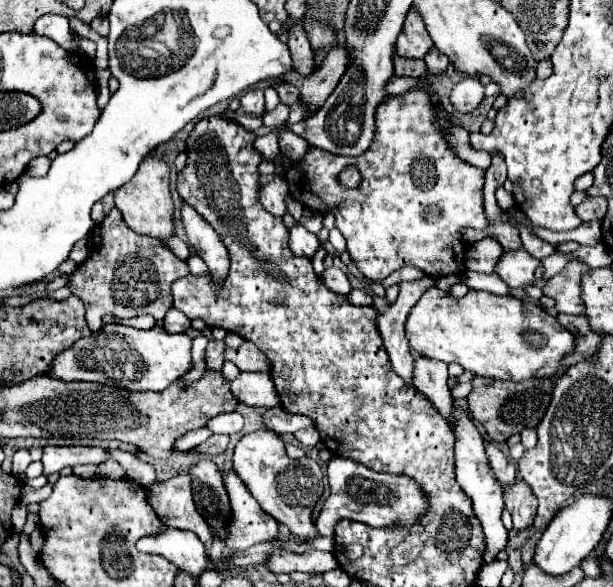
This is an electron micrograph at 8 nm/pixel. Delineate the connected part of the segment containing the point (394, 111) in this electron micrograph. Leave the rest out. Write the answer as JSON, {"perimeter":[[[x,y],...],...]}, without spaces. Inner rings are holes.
{"perimeter":[[[412,89],[412,91],[408,91],[406,95],[400,95],[400,97],[394,97],[394,95],[392,95],[386,103],[382,103],[382,105],[378,107],[376,135],[374,135],[374,141],[372,141],[372,145],[370,145],[370,149],[368,149],[366,153],[362,153],[362,155],[358,155],[358,157],[342,157],[342,155],[332,155],[332,153],[328,153],[328,151],[324,151],[324,149],[318,149],[318,147],[310,147],[308,155],[306,155],[300,163],[294,163],[294,165],[286,171],[286,181],[288,181],[288,185],[290,185],[292,197],[294,197],[296,201],[300,201],[304,207],[314,209],[314,211],[320,211],[320,213],[328,213],[328,211],[334,211],[334,213],[336,213],[336,227],[340,229],[340,233],[342,233],[344,239],[346,239],[348,253],[350,253],[352,261],[356,263],[356,267],[358,267],[358,271],[360,271],[362,275],[366,275],[368,279],[374,279],[374,281],[382,281],[382,279],[386,279],[386,275],[390,275],[390,273],[394,273],[394,271],[398,271],[398,269],[402,269],[402,267],[406,267],[406,265],[418,267],[418,269],[422,269],[426,275],[436,277],[436,279],[438,279],[438,277],[446,277],[446,275],[456,275],[456,249],[454,249],[454,247],[458,247],[458,251],[466,251],[466,243],[464,243],[464,239],[462,239],[462,229],[466,229],[466,227],[472,227],[472,229],[488,229],[488,227],[490,227],[490,221],[488,221],[488,217],[486,217],[486,213],[484,213],[484,201],[482,201],[484,171],[478,169],[478,167],[474,167],[474,165],[470,165],[470,163],[466,163],[466,161],[462,161],[462,159],[458,159],[458,157],[448,149],[444,137],[440,135],[440,125],[436,123],[434,109],[432,109],[432,103],[430,103],[430,95],[428,95],[426,91],[422,91],[422,89]],[[348,167],[356,167],[356,169],[360,171],[360,177],[362,177],[360,185],[354,187],[354,189],[348,189],[348,187],[340,185],[340,179],[338,179],[340,173],[342,173],[344,169],[348,169]]]}

